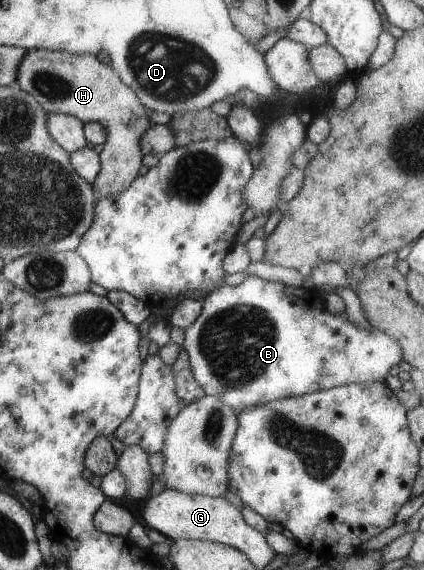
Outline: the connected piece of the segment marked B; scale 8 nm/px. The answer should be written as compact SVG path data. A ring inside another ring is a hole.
M249 275L241 284L237 286L221 285L213 289L202 301L201 314L195 322L191 323L184 331L184 341L182 348L187 351L190 367L196 381L205 390L205 394L221 397L222 401L235 409L237 414L249 407L265 405L266 402L287 397L298 397L313 391L322 391L336 386L348 385L351 383L370 383L373 381L385 381L389 375L389 370L399 364L404 359L400 344L396 338L391 337L382 330L370 327L369 329L361 328L353 324L347 317L347 313L332 313L327 307L323 293L314 292L312 289L306 289L303 286L287 286L275 281L267 281L258 275Z

